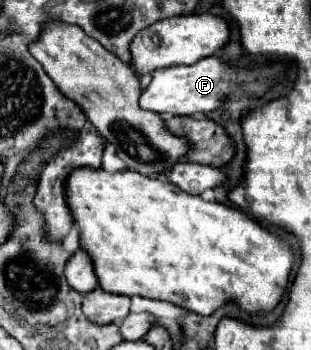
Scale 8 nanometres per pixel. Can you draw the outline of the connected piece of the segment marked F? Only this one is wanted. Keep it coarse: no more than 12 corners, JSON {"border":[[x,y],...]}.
{"border":[[220,57],[154,71],[140,107],[164,117],[210,113],[234,87],[264,97],[284,63],[254,71]]}

